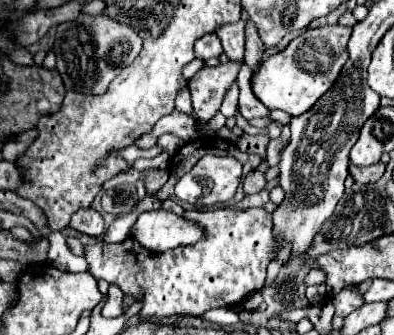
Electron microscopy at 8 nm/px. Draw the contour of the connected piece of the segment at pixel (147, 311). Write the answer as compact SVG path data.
M189 209L183 213L185 219L193 219L205 227L207 239L201 243L195 243L193 247L177 247L173 251L153 253L147 249L135 251L135 241L129 237L123 243L105 243L99 239L93 245L85 247L85 259L89 263L89 273L97 279L105 279L107 283L119 285L123 293L129 293L137 299L137 295L143 295L143 309L141 317L169 317L169 315L203 315L209 309L215 307L231 307L241 303L249 293L259 291L265 285L265 273L267 265L275 257L277 251L277 237L273 235L273 217L265 209L247 209L247 211L235 211L235 209L205 209L195 211Z

